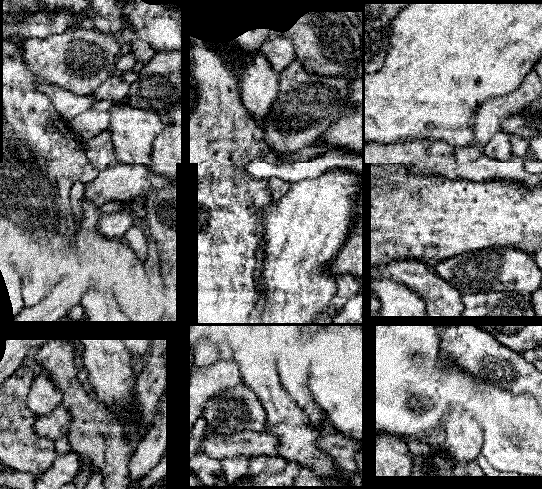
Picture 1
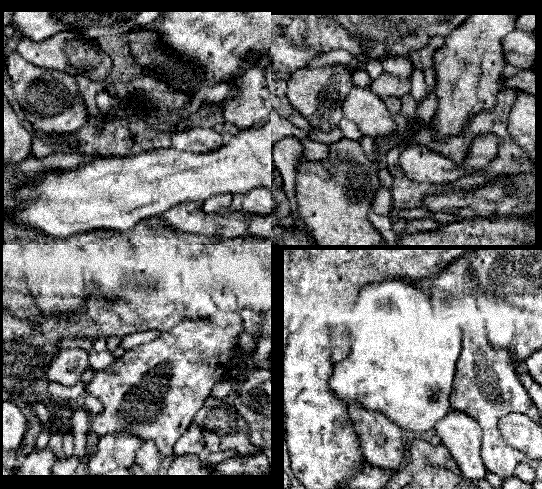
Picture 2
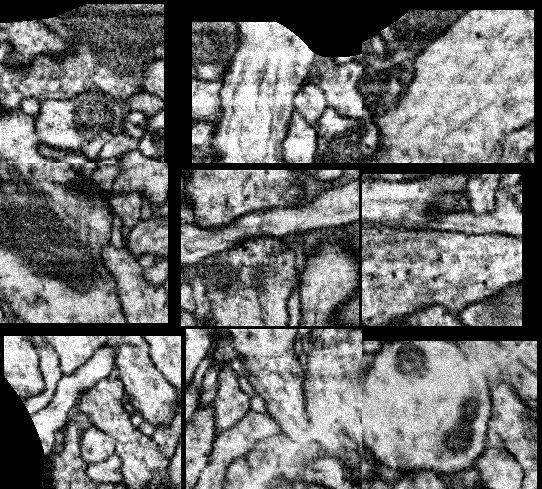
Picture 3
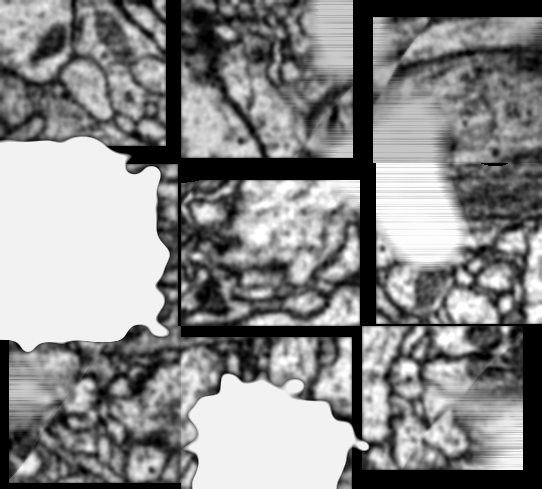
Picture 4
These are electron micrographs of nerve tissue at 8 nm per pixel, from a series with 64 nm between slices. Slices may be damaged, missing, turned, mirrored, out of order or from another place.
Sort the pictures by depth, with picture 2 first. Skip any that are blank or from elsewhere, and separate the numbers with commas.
2, 4, 3, 1

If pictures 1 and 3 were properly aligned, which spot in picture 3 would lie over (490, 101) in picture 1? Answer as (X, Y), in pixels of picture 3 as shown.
(513, 131)

